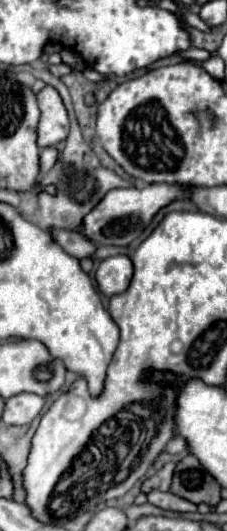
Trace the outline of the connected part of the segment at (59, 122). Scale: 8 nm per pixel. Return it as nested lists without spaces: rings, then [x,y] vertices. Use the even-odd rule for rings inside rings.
[[[45,87],[37,93],[37,103],[41,109],[39,125],[37,125],[37,145],[39,147],[55,147],[69,133],[69,117],[67,109],[53,87]]]

